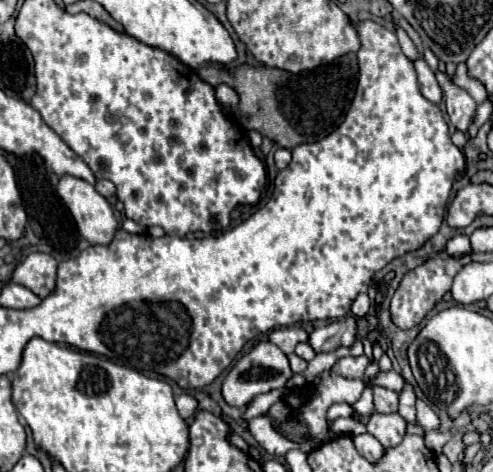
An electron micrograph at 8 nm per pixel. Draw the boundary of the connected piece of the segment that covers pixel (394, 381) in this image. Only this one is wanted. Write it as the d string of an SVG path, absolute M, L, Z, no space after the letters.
M394 370L392 372L380 372L374 380L372 380L372 386L386 386L386 388L392 388L396 392L402 390L404 386L404 378L400 374L396 374Z

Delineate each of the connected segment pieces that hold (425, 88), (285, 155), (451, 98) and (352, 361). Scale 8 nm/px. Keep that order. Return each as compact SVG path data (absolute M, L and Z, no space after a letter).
M416 58L414 60L414 68L418 72L418 84L420 84L420 92L424 98L428 98L430 102L438 104L442 100L442 90L438 86L438 80L434 76L434 72L428 68L424 58Z
M280 148L274 154L274 162L279 171L286 168L286 166L288 166L291 160L292 153L288 149Z
M450 84L444 88L444 102L452 126L456 126L460 132L466 132L476 112L476 102L472 100L472 96L466 90Z
M346 356L346 358L340 358L333 366L333 372L344 376L344 378L362 378L364 376L364 370L368 366L368 358L366 356L358 356L358 358L352 358L352 356Z

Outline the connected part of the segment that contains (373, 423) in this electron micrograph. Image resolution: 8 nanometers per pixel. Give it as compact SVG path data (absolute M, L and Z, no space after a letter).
M372 412L366 428L368 434L372 434L384 448L394 448L406 436L408 424L400 414Z

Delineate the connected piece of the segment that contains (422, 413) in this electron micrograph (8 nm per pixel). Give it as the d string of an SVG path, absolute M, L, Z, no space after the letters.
M422 400L416 402L416 408L418 408L418 424L424 428L424 432L430 432L430 430L438 430L440 428L440 418L438 414Z

